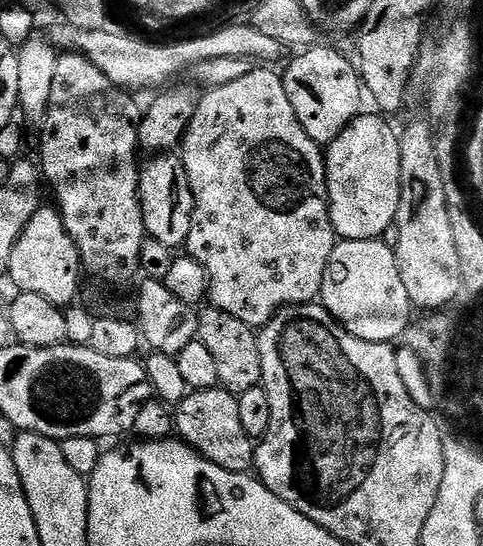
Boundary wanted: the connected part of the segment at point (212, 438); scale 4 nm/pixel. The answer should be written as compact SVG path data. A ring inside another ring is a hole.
M222 387L188 392L187 398L173 409L175 433L184 445L191 446L206 461L217 463L217 467L225 467L225 471L234 473L251 473L255 464L256 442L245 435L238 402L236 394Z

